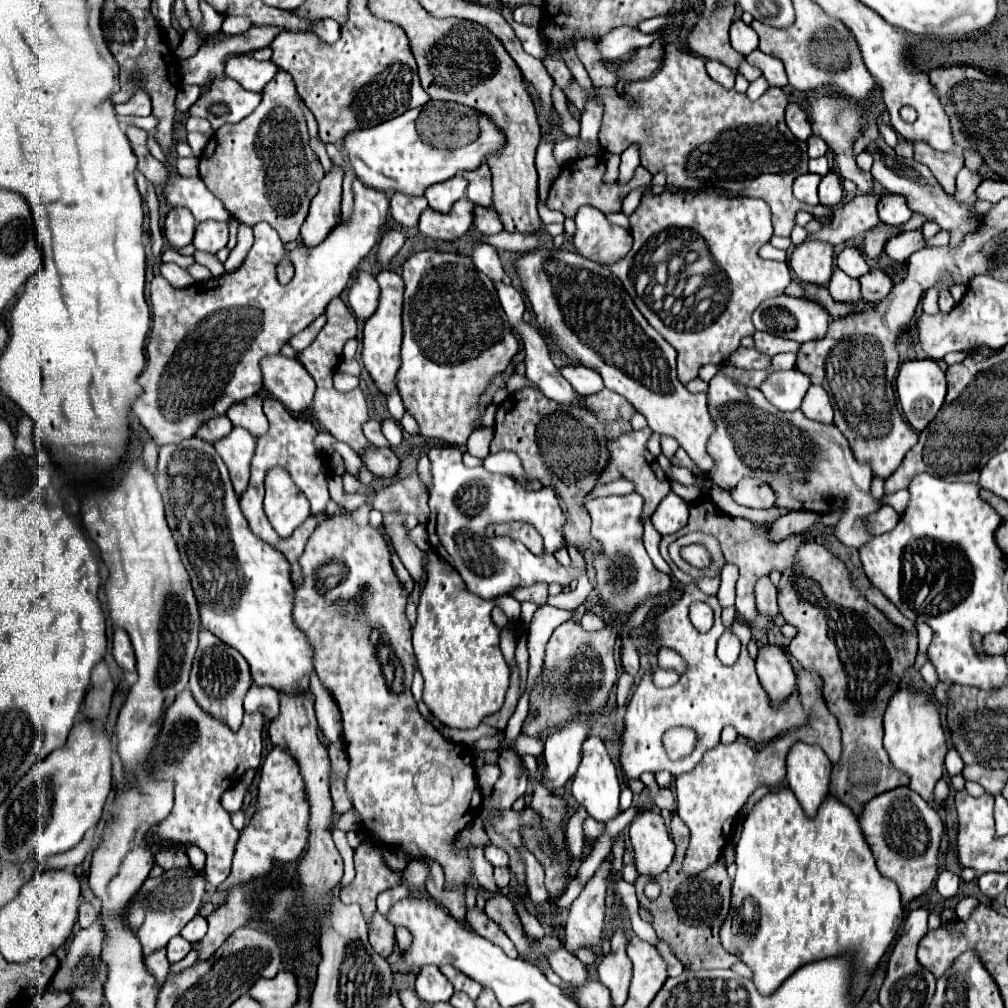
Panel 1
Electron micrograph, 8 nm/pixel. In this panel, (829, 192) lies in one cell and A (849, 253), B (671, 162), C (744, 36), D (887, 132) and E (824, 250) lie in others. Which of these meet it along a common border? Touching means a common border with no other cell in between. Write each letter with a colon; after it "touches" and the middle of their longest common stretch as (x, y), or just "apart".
A: apart
B: touches (826, 206)
C: apart
D: apart
E: apart

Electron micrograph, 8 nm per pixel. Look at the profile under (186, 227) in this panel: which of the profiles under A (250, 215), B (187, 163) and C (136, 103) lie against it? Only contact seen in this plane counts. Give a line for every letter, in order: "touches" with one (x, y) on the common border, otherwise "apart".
A: apart
B: apart
C: apart

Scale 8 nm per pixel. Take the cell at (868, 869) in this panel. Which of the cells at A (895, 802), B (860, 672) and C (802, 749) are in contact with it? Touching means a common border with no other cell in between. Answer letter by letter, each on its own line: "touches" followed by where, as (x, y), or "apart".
A: touches (876, 865)
B: touches (843, 804)
C: touches (802, 807)

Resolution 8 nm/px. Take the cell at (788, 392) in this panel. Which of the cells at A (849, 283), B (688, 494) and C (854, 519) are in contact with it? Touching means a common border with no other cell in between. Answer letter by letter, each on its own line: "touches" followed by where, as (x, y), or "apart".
A: apart
B: apart
C: touches (773, 404)

